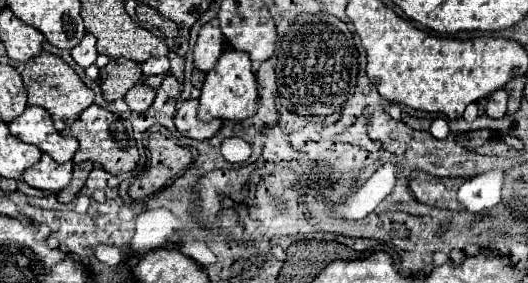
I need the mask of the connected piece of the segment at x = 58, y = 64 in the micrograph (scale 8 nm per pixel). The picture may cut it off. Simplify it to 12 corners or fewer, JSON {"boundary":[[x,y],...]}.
{"boundary":[[41,52],[21,76],[27,104],[65,130],[95,100],[59,56]]}

